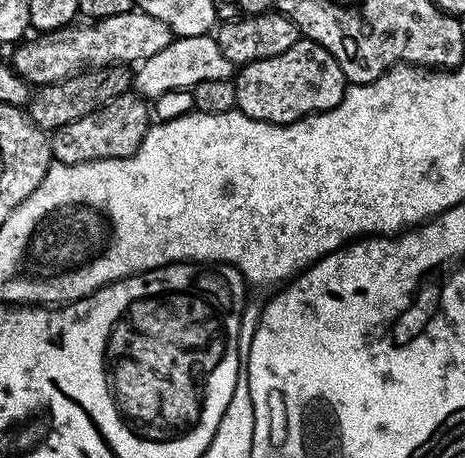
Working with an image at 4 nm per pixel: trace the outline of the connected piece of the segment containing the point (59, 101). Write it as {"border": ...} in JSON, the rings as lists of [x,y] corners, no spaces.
{"border":[[[125,63],[86,69],[53,85],[40,86],[30,96],[27,112],[40,129],[46,131],[58,129],[75,119],[83,119],[83,115],[91,115],[91,111],[95,111],[100,105],[105,105],[111,99],[130,92],[133,74],[134,70]]]}

